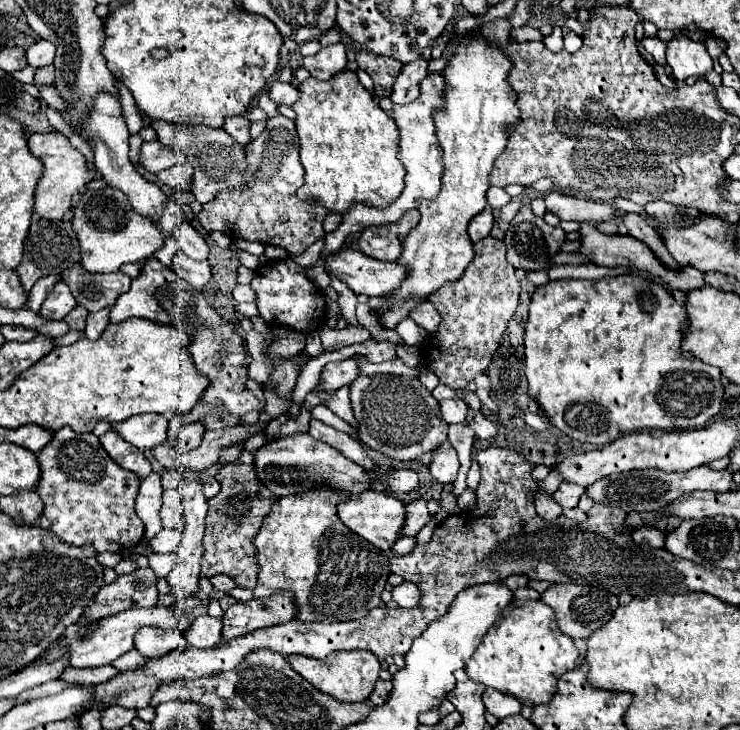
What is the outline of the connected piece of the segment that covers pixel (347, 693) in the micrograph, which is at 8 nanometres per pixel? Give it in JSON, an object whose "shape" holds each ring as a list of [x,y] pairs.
{"shape":[[[348,650],[348,652],[334,652],[322,660],[292,654],[288,656],[290,666],[302,674],[314,688],[318,688],[324,694],[330,694],[332,698],[340,702],[362,702],[368,700],[368,696],[374,690],[374,684],[380,674],[380,662],[370,650]]]}

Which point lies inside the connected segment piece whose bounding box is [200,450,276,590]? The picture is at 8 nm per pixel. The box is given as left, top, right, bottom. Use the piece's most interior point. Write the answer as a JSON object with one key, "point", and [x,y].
{"point":[235,515]}

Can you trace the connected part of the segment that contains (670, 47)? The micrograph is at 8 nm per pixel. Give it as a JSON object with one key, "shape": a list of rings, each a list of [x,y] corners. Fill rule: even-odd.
{"shape":[[[684,34],[674,36],[666,44],[666,62],[674,70],[674,78],[686,80],[690,76],[704,76],[712,70],[712,58],[704,42],[694,42]]]}

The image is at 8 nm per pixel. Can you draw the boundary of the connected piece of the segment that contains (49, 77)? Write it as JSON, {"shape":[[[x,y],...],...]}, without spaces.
{"shape":[[[54,66],[36,70],[36,74],[34,74],[34,84],[36,86],[50,86],[50,82],[54,82]]]}

